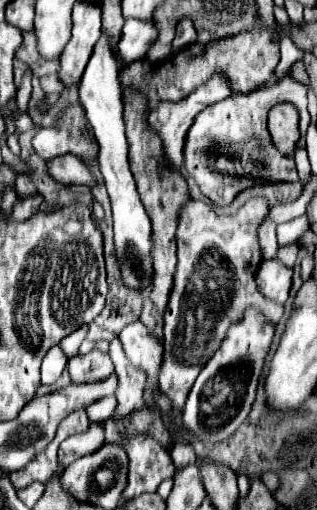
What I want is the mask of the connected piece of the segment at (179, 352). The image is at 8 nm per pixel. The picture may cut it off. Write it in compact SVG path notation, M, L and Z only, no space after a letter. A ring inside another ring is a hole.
M267 197L249 199L233 215L217 215L209 205L195 199L181 209L177 227L177 277L163 315L163 363L159 373L161 393L171 401L175 415L183 411L197 375L219 349L229 327L241 321L249 305L257 307L273 323L283 315L283 305L275 305L255 287L255 271L261 265L257 229L267 213ZM199 277L201 287L195 287Z

